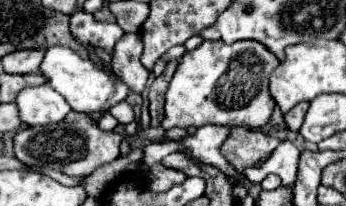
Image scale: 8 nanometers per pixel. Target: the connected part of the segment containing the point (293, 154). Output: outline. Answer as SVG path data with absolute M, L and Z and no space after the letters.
M283 139L262 167L247 168L243 174L253 183L261 183L268 174L277 174L281 178L282 185L289 187L296 180L297 159L299 159L299 149L295 147L295 143Z

